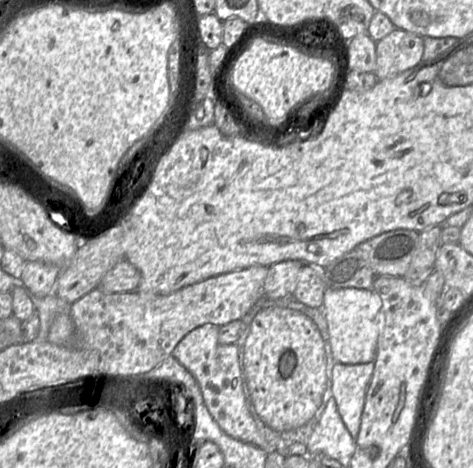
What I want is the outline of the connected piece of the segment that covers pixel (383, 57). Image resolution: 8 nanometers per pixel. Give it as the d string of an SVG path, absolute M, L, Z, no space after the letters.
M395 29L376 42L376 69L378 80L395 77L418 65L424 52L423 38Z

